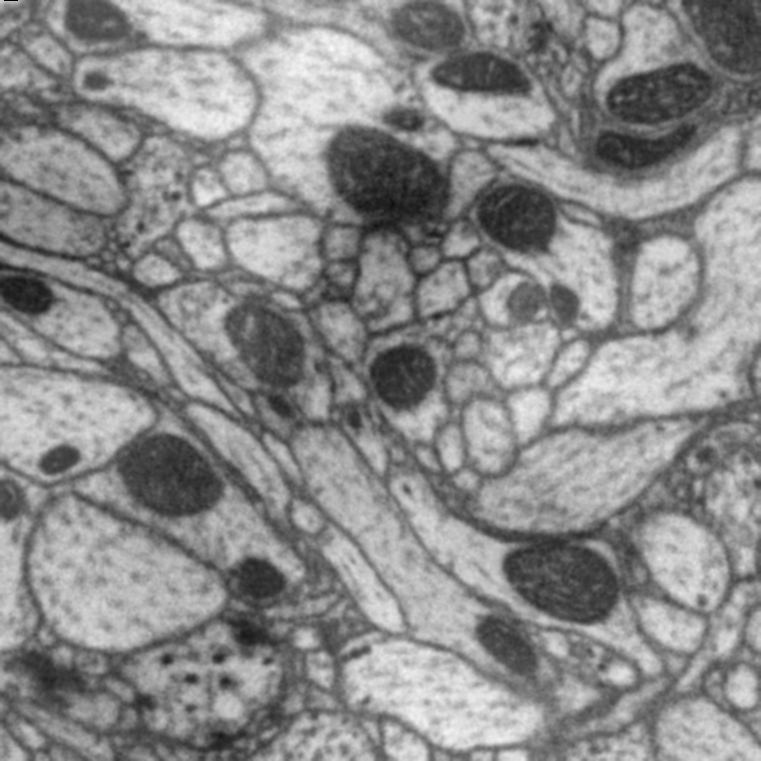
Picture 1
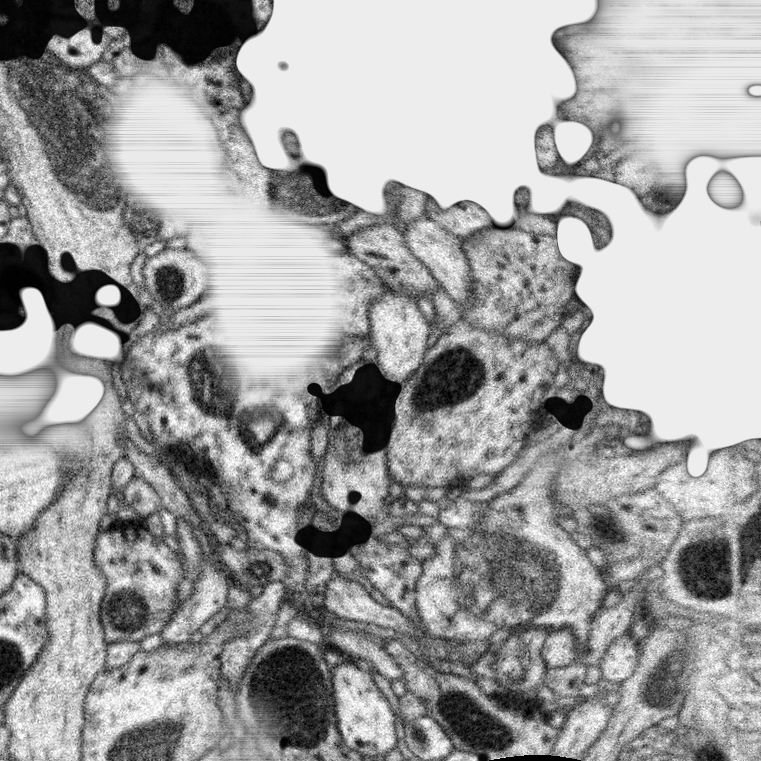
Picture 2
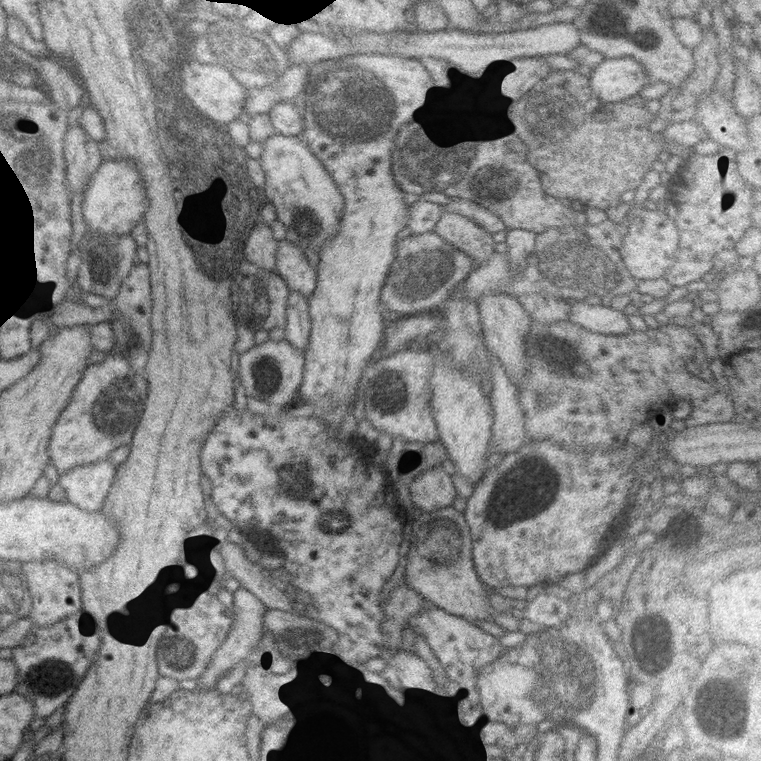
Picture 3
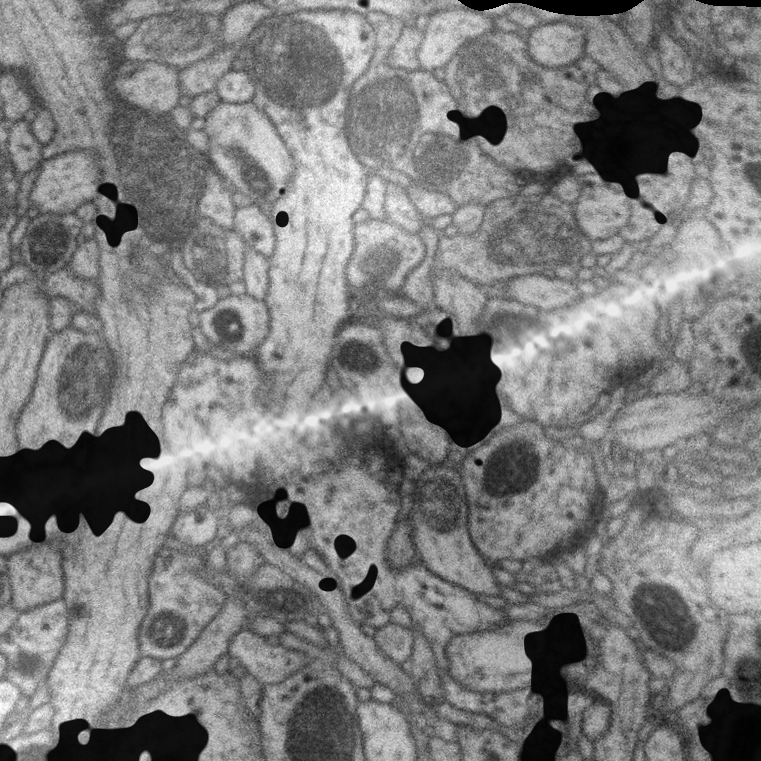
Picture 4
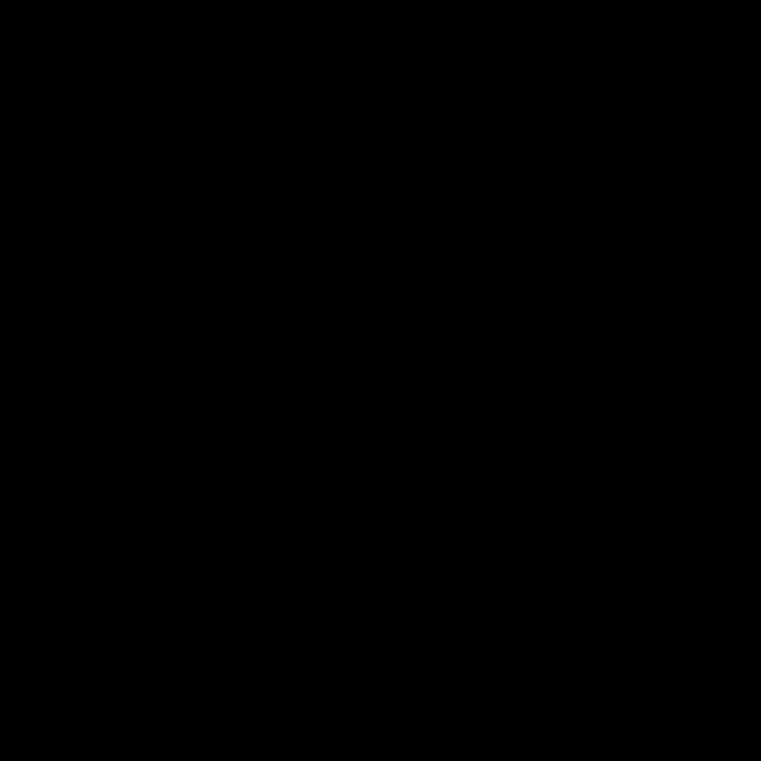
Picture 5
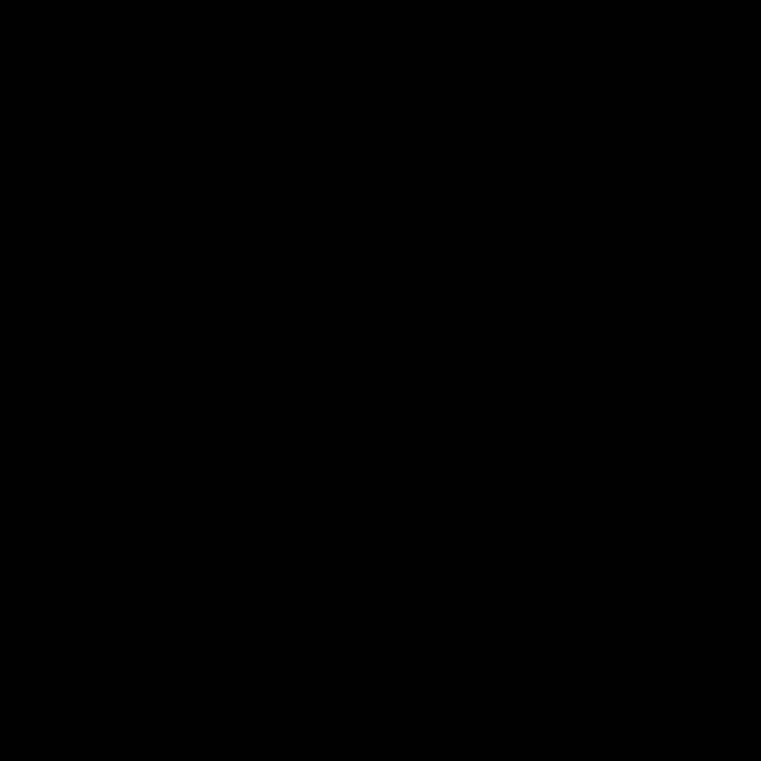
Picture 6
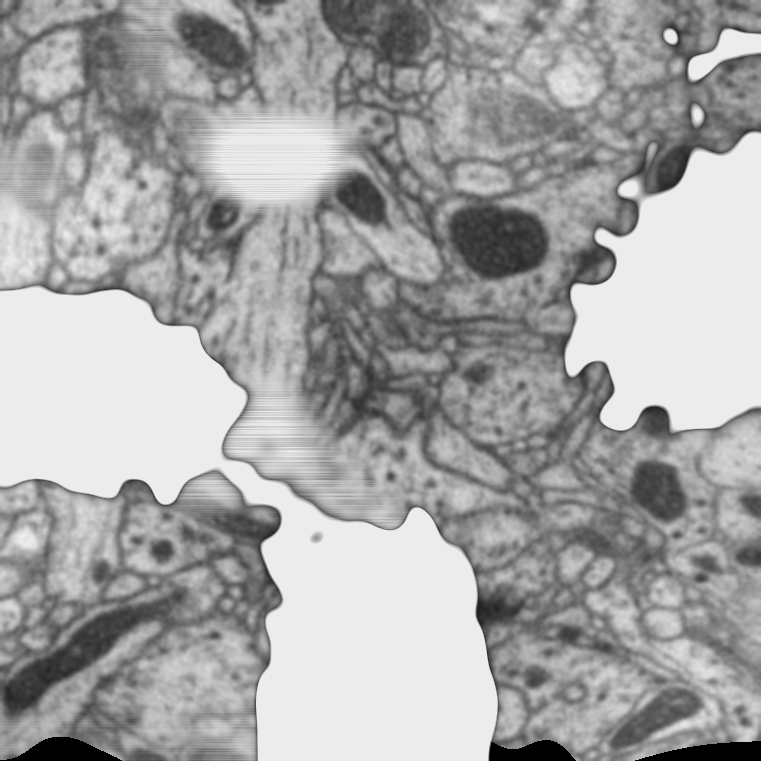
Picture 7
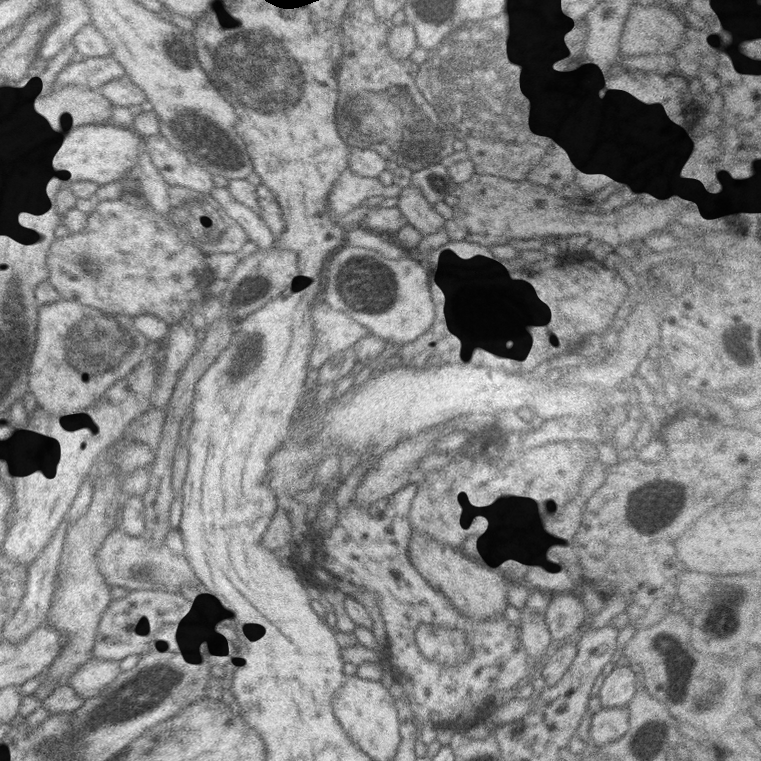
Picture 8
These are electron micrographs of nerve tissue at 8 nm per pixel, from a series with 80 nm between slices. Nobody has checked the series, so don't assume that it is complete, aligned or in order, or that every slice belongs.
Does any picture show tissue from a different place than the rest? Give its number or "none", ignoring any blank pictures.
1

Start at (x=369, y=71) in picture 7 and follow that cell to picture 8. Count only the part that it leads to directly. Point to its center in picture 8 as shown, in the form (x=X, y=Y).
(x=367, y=163)

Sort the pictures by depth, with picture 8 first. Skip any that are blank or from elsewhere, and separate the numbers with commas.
8, 7, 4, 3, 2

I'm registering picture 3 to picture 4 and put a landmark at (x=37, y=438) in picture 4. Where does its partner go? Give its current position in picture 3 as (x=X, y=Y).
(x=72, y=440)

